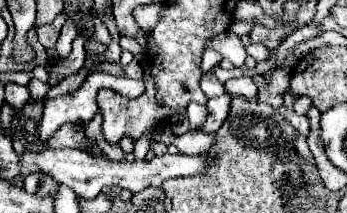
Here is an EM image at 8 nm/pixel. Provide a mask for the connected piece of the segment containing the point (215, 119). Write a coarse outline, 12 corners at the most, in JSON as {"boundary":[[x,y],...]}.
{"boundary":[[229,94],[209,98],[201,132],[213,134],[227,118]]}

